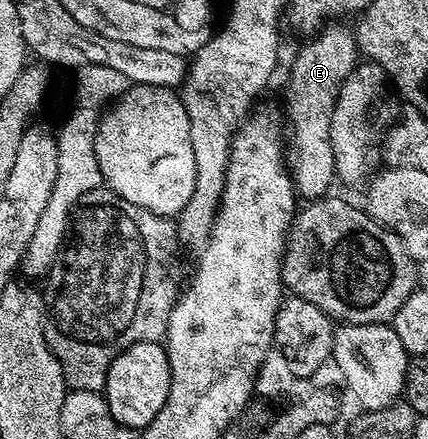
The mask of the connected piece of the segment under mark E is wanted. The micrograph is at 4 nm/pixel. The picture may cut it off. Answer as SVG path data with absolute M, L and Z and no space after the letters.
M332 21L327 25L320 27L319 30L311 36L312 43L308 43L300 52L296 55L296 60L292 63L292 76L288 79L288 88L284 91L284 103L282 102L282 111L286 116L287 126L290 128L290 150L286 155L286 162L290 168L290 174L292 177L292 184L296 187L297 196L303 197L308 201L315 201L321 197L327 196L329 194L328 186L331 185L332 179L337 178L336 173L336 162L334 161L334 149L330 145L330 121L334 117L334 105L336 104L336 98L338 93L342 89L342 85L350 77L350 73L355 69L358 62L358 50L356 45L356 36L354 34L353 28L351 26L347 27L344 21Z

